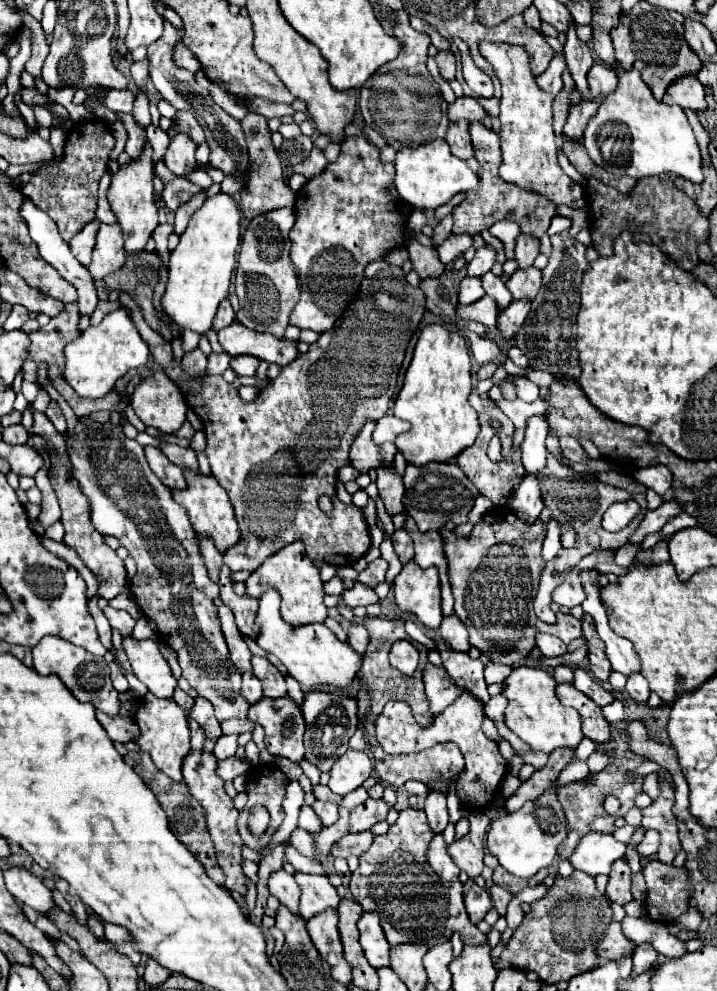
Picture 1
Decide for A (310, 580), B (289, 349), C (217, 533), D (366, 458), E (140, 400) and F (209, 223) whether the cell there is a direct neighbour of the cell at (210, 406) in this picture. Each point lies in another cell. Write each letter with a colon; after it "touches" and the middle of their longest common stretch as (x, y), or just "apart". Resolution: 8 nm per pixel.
A: touches (283, 547)
B: touches (290, 361)
C: touches (232, 508)
D: touches (354, 437)
E: touches (177, 386)
F: apart

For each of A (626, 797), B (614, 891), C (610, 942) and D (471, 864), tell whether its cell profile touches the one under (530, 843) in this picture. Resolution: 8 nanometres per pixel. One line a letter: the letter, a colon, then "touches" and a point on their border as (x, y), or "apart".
A: touches (565, 820)
B: apart
C: apart
D: touches (488, 828)

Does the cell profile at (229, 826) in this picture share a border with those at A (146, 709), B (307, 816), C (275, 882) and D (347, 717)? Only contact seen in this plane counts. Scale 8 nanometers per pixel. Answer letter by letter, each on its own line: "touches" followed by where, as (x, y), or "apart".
A: touches (181, 764)
B: apart
C: apart
D: apart

